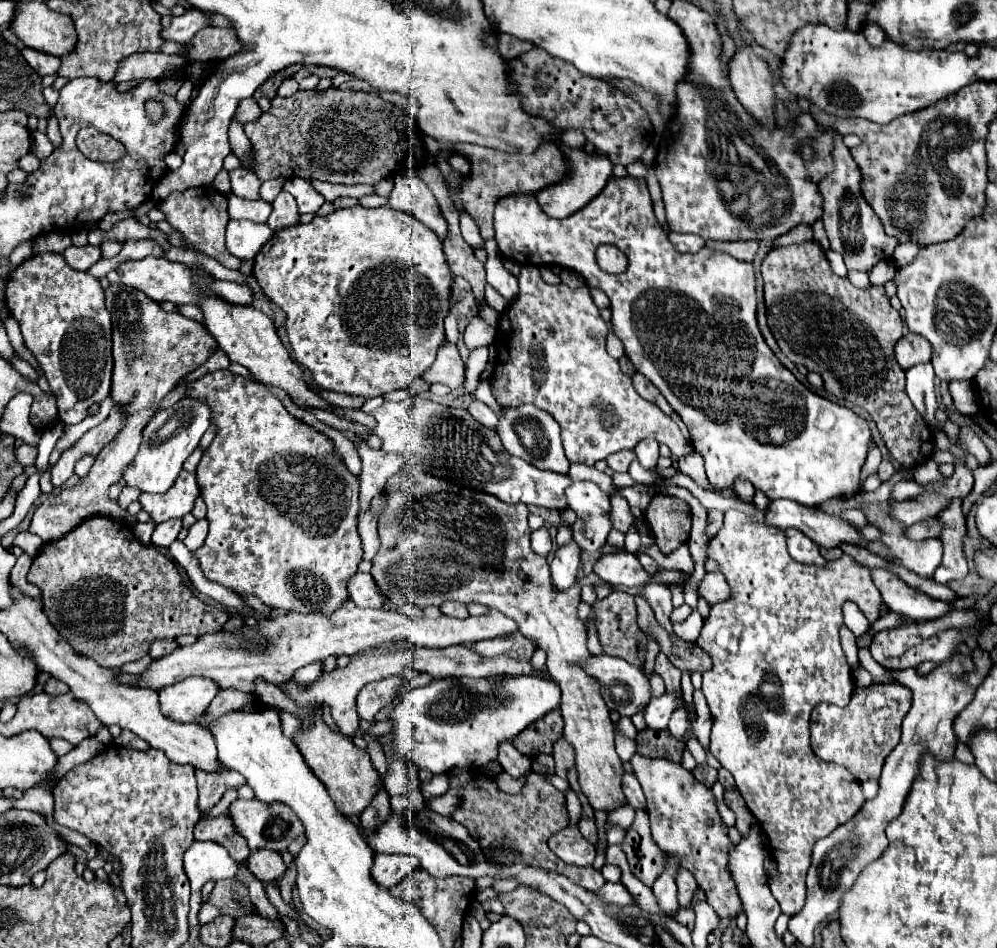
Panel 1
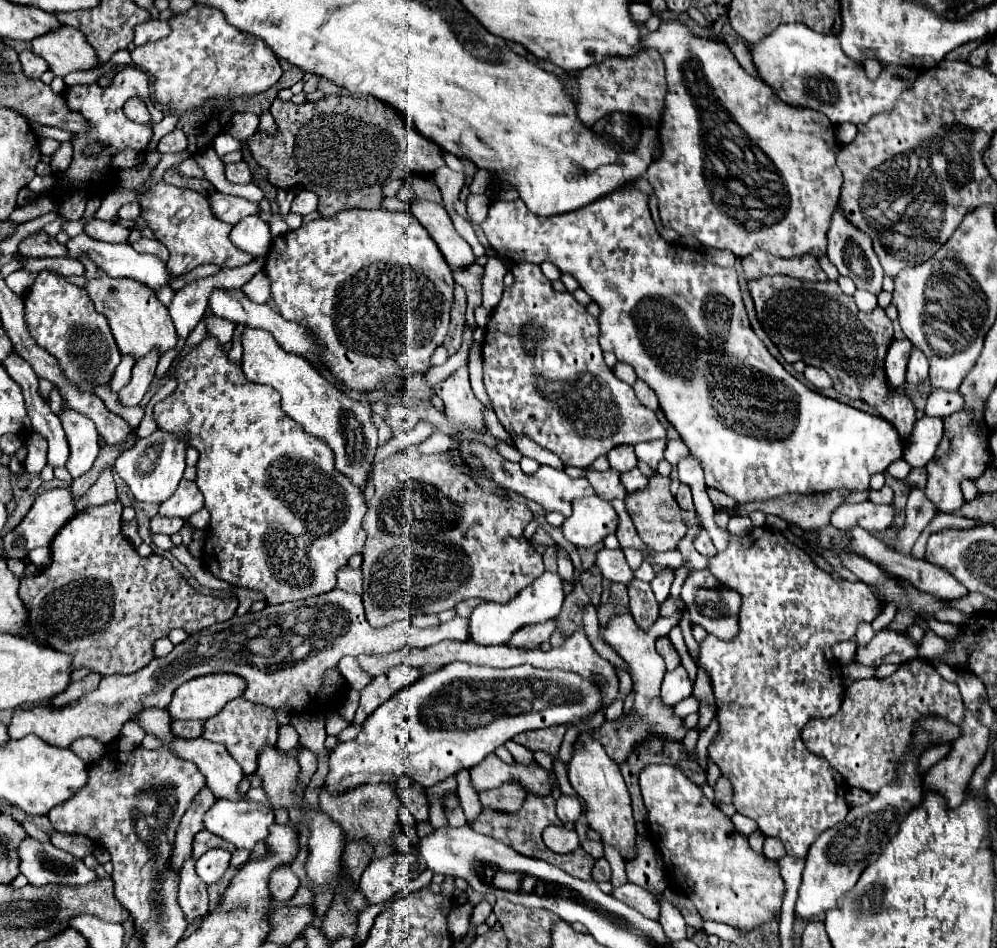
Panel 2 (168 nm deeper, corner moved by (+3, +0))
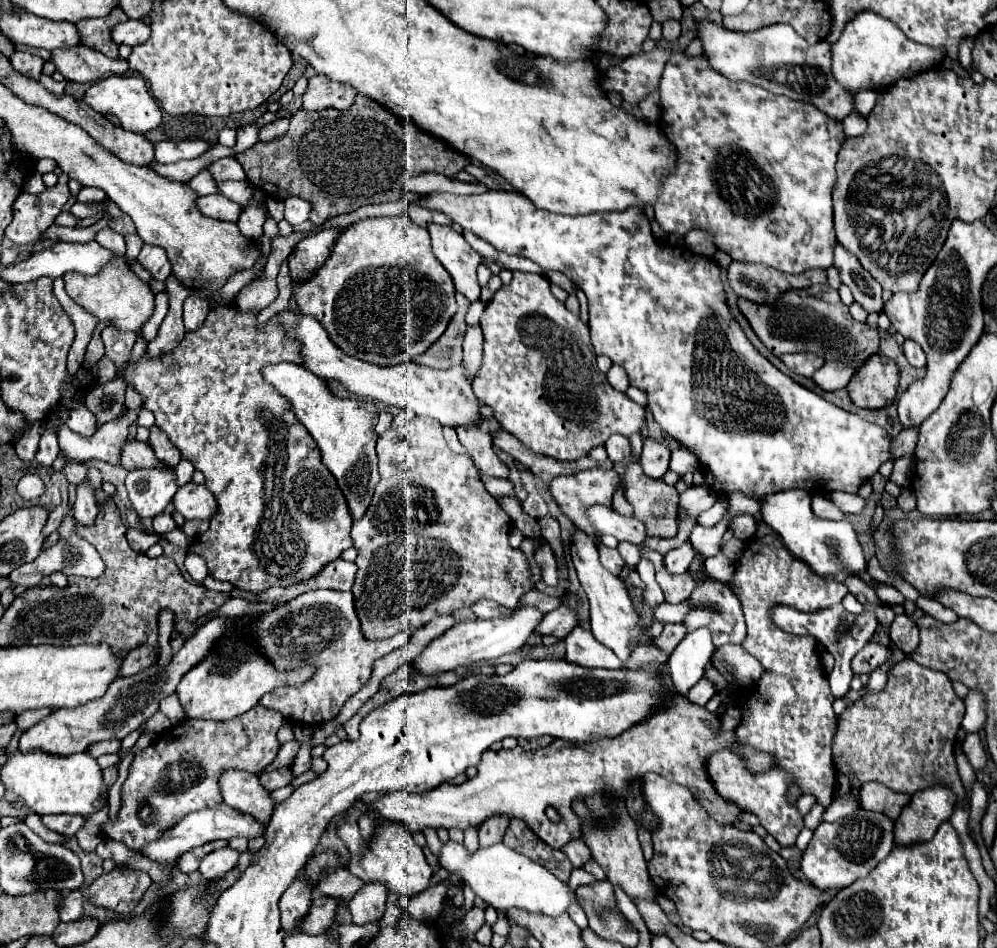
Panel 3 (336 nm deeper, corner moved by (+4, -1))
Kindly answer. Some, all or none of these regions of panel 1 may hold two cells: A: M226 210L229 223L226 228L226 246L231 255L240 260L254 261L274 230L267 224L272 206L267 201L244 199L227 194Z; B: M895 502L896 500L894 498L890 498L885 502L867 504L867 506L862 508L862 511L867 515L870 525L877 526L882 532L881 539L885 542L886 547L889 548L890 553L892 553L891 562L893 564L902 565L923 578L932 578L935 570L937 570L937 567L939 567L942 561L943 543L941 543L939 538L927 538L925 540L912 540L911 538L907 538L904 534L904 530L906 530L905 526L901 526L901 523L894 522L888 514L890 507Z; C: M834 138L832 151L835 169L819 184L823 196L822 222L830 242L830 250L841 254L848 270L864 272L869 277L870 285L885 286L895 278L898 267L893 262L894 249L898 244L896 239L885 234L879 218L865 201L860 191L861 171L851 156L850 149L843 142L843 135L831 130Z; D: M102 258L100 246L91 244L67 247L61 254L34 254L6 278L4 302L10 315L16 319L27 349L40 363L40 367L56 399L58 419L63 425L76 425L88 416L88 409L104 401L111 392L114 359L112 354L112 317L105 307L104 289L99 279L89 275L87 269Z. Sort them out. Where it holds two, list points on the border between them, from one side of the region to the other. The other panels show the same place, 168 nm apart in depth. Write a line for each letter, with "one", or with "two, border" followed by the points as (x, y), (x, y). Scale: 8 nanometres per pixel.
A: two, border (230, 220), (248, 219), (266, 223)
B: one
C: two, border (892, 262), (880, 260), (868, 273)
D: two, border (61, 254), (61, 257), (70, 266), (85, 272)

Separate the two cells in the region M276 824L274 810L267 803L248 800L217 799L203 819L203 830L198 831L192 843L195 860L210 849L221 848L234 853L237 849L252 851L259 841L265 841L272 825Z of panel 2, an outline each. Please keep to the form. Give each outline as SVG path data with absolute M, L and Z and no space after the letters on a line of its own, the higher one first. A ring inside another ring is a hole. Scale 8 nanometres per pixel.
M217 799L203 819L203 830L233 843L237 849L252 851L259 841L265 841L272 825L276 824L274 810L267 803L248 800Z
M198 831L192 843L192 854L195 860L199 859L202 854L210 849L221 848L230 851L230 854L237 850L233 843L226 842L225 839L218 838L218 835L211 834L211 831Z

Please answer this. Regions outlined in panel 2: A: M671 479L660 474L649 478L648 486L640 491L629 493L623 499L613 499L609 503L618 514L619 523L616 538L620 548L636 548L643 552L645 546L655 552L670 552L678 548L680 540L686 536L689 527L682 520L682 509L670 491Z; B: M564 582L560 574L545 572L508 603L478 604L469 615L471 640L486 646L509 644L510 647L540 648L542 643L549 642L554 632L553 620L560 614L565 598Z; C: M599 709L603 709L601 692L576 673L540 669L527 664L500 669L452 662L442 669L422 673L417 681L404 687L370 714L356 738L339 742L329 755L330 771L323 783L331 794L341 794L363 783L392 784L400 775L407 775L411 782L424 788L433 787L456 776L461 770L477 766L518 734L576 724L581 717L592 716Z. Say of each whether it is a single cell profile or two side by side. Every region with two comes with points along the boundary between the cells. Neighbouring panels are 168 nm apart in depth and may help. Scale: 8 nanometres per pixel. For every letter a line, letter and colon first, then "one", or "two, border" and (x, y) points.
A: two, border (624, 500), (624, 506), (635, 526), (635, 531), (645, 545)
B: two, border (552, 620), (522, 626), (511, 635), (509, 643)
C: one

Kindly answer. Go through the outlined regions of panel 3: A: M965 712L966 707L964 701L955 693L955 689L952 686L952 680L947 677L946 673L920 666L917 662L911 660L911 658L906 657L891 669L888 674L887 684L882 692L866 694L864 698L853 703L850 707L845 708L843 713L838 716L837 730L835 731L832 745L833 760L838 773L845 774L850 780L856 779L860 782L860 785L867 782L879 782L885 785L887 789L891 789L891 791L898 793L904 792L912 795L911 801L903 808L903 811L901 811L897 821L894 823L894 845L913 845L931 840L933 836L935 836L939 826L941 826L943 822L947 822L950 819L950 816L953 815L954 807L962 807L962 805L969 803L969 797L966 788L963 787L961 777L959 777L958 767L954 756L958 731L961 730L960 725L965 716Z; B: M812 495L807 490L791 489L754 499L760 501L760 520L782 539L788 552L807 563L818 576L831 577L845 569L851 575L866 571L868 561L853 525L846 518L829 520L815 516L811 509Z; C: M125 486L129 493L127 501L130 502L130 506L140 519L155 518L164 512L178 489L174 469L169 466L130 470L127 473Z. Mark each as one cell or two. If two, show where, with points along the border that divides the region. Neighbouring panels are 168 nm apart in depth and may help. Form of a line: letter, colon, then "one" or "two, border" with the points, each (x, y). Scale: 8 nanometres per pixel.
A: two, border (911, 794), (918, 789), (942, 785), (952, 791), (955, 798), (954, 806)
B: one
C: one

